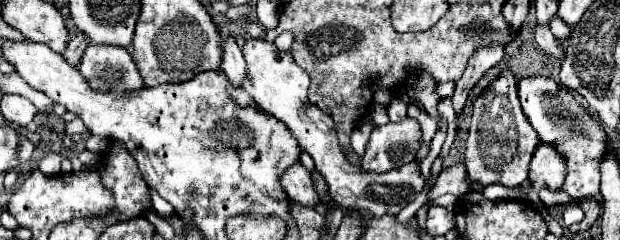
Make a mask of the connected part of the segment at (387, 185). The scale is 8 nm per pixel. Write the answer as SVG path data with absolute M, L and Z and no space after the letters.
M261 38L247 40L243 46L243 56L247 62L247 80L245 90L267 110L271 116L275 116L279 122L283 122L289 132L297 138L299 146L311 154L315 168L325 176L329 184L329 192L333 200L345 210L345 208L359 208L369 210L373 216L383 214L399 214L405 204L415 200L415 196L423 188L423 176L419 170L419 164L411 162L401 168L393 168L383 174L369 174L363 176L363 172L357 166L351 166L343 150L337 142L333 120L325 112L321 112L317 106L311 106L307 98L309 88L309 74L299 68L291 56L291 52L277 50L275 44L265 42Z

